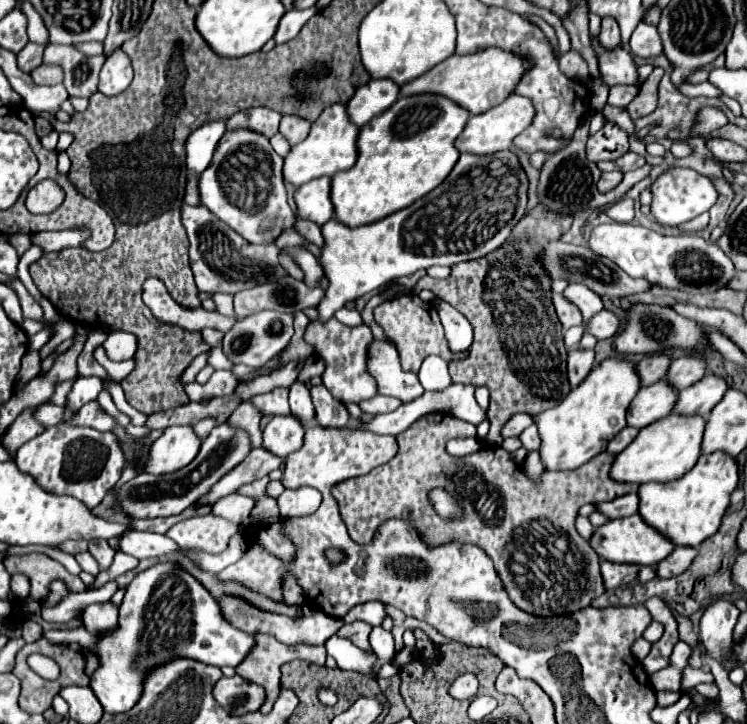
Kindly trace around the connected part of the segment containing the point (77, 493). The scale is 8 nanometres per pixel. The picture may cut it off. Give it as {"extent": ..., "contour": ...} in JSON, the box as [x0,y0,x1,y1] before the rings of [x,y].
{"extent":[16,424,126,510],"contour":[[[56,424],[20,446],[16,466],[20,472],[32,474],[32,478],[36,478],[36,482],[40,482],[40,486],[44,486],[50,494],[74,496],[92,510],[120,480],[124,470],[126,458],[116,440],[118,438],[112,432],[98,432],[88,426]]]}

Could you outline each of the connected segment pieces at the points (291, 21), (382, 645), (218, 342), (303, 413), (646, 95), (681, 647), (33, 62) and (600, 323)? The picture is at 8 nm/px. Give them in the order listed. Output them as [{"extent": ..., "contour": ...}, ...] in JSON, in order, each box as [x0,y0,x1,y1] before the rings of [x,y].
[{"extent":[274,8,316,44],"contour":[[[308,8],[308,10],[302,10],[302,12],[288,10],[288,12],[282,16],[280,26],[278,26],[278,30],[276,30],[276,36],[274,36],[276,44],[282,44],[282,42],[286,42],[286,40],[292,40],[292,38],[300,32],[300,28],[304,26],[304,22],[310,20],[314,14],[316,14],[316,8]]]},{"extent":[370,626,396,670],"contour":[[[376,626],[372,628],[370,632],[370,644],[372,644],[372,650],[376,654],[376,670],[388,662],[392,662],[396,650],[394,650],[394,638],[392,638],[392,632],[384,630],[382,626]]]},{"extent":[202,328,224,348],"contour":[[[204,328],[202,330],[202,336],[204,336],[204,340],[214,348],[214,346],[222,346],[222,338],[224,338],[224,334],[220,332],[220,330],[214,330],[214,328]]]},{"extent":[288,380,314,426],"contour":[[[296,380],[290,388],[288,388],[288,402],[290,402],[290,412],[300,418],[300,422],[304,426],[314,424],[314,406],[310,400],[310,392],[306,388],[306,384],[302,384],[300,380]]]},{"extent":[626,68,664,120],"contour":[[[654,68],[654,72],[648,76],[638,96],[626,108],[632,120],[647,116],[656,109],[658,104],[658,82],[660,82],[662,74],[664,74],[662,68]]]},{"extent":[672,642,692,666],"contour":[[[678,642],[674,646],[674,652],[672,652],[672,662],[674,666],[688,666],[688,660],[692,656],[692,648],[686,644],[686,642]]]},{"extent":[18,44,44,72],"contour":[[[40,44],[24,46],[24,50],[18,54],[20,70],[32,72],[34,68],[38,68],[42,64],[42,52],[44,52],[44,46],[40,46]]]},{"extent":[588,310,620,340],"contour":[[[608,310],[598,312],[588,324],[588,332],[594,334],[598,340],[614,338],[618,328],[620,328],[620,318],[614,312],[608,312]]]}]

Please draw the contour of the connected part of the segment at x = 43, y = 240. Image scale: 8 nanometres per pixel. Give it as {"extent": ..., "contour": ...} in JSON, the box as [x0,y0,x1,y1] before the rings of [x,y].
{"extent":[32,226,90,254],"contour":[[[84,226],[72,228],[72,230],[56,230],[56,232],[38,232],[32,234],[32,246],[42,248],[44,254],[58,252],[64,248],[80,248],[90,238],[90,230]]]}

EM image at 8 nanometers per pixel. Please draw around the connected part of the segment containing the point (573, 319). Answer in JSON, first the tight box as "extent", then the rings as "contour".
{"extent":[552,294,582,330],"contour":[[[554,294],[554,296],[552,296],[552,304],[554,304],[554,308],[556,308],[558,320],[562,322],[564,330],[582,324],[582,314],[580,314],[580,310],[578,310],[574,304],[570,304],[562,294]]]}

